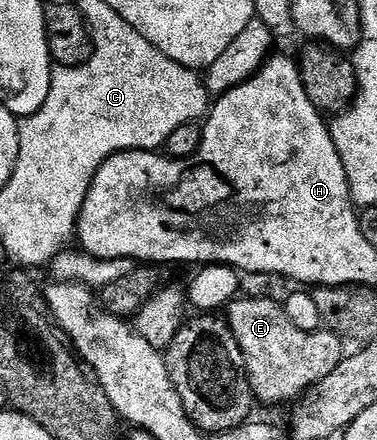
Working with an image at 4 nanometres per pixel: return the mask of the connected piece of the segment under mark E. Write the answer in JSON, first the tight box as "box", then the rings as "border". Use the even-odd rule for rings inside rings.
{"box":[224,296,344,406],"border":[[[238,296],[225,307],[224,317],[236,336],[236,344],[240,344],[243,356],[246,357],[246,372],[250,376],[250,387],[255,399],[266,406],[278,406],[281,402],[293,403],[314,389],[314,385],[324,376],[332,376],[344,357],[343,339],[328,329],[304,332],[288,320],[283,303],[270,299],[246,298]]]}

